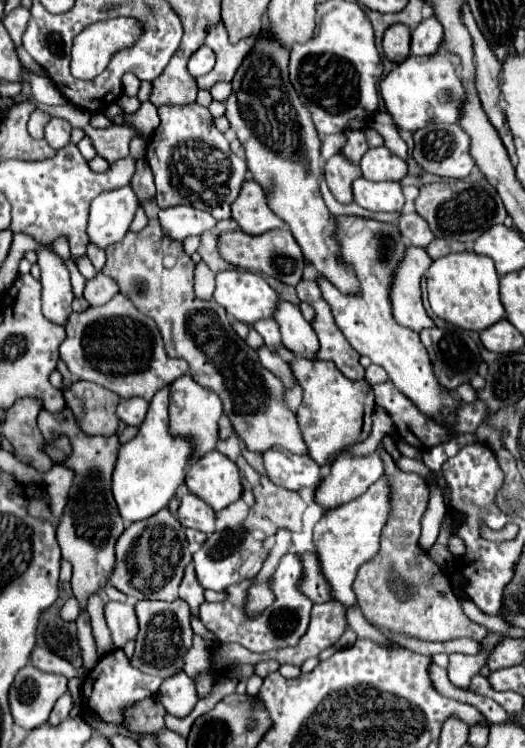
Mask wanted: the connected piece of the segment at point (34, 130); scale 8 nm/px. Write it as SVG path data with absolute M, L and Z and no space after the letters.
M35 110L31 114L31 118L29 118L29 132L31 132L33 138L43 138L43 128L49 122L49 118L51 116L45 114L45 112L41 112L41 110Z

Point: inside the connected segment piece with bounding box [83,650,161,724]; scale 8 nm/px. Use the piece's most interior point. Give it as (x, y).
(113, 684)

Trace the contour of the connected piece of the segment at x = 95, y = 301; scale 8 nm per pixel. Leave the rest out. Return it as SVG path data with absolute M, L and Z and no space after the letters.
M97 274L95 280L89 280L85 286L85 300L91 306L99 306L99 304L107 304L107 300L111 300L111 296L115 296L115 292L119 292L119 286L115 284L115 280L111 280L105 274Z

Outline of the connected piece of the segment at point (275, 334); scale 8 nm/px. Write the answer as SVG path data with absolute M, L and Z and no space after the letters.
M257 320L253 324L253 328L263 336L265 340L265 346L269 348L275 348L281 344L281 334L279 334L279 326L275 320Z

